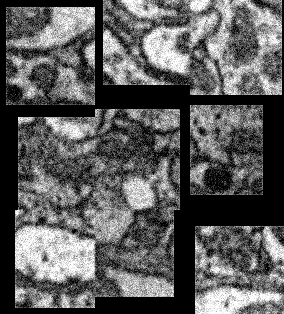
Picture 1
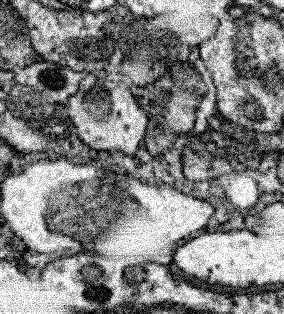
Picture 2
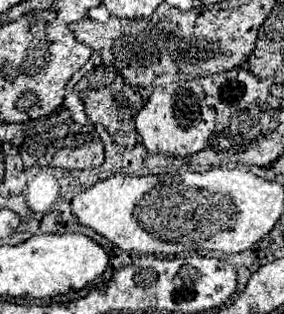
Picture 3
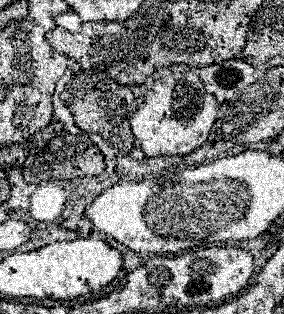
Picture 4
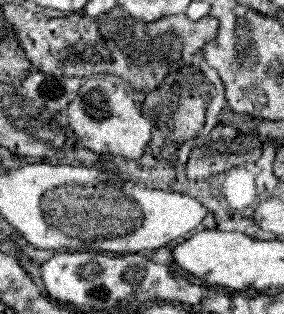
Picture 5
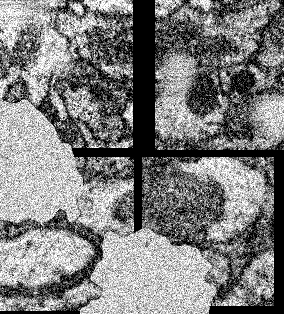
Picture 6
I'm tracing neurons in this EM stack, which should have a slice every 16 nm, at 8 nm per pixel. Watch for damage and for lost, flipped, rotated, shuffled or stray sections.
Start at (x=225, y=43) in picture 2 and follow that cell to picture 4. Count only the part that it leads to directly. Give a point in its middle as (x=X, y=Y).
(x=6, y=84)

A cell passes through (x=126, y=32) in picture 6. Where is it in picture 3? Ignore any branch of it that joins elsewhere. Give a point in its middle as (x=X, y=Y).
(x=169, y=40)

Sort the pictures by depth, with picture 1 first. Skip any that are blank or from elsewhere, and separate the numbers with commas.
1, 5, 4, 2, 3, 6

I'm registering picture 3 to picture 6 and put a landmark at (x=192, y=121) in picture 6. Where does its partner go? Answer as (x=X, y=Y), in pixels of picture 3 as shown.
(x=176, y=135)

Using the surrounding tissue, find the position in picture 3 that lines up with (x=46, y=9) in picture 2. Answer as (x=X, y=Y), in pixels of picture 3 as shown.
(x=240, y=8)

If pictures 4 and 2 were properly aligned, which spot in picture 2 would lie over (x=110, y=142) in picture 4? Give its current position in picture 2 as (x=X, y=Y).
(x=168, y=147)

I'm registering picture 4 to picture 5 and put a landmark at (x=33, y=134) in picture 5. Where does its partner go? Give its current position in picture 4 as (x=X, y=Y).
(x=254, y=119)

